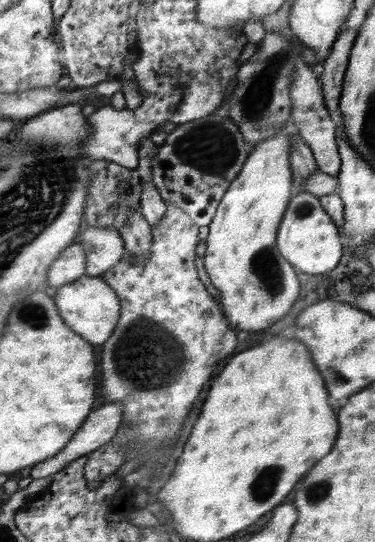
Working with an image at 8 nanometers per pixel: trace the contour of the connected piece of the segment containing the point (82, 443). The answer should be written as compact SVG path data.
M108 401L102 408L94 410L88 416L84 426L74 434L74 438L66 444L62 452L48 458L46 462L40 462L32 469L30 476L34 480L46 478L66 468L70 462L90 455L92 451L109 442L116 434L121 422L123 422L123 404L118 401Z

